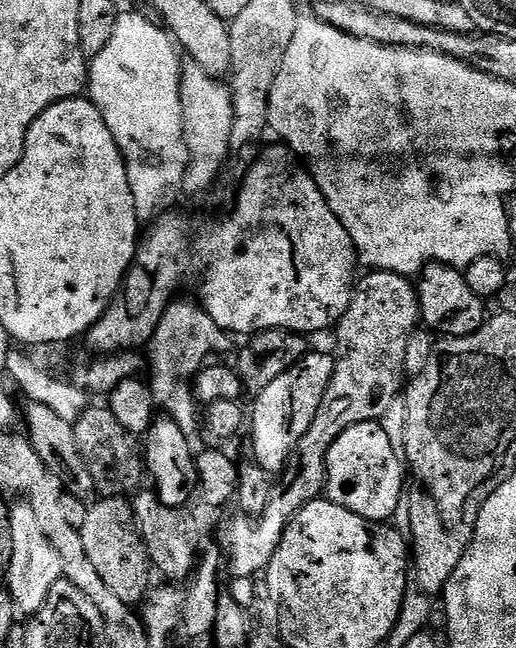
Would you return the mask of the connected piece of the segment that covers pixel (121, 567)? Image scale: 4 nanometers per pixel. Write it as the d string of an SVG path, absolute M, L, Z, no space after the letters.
M127 499L104 500L96 505L93 503L88 509L86 522L78 531L86 558L90 560L90 566L94 566L94 570L98 572L98 578L118 598L122 598L124 604L139 605L150 588L150 561L144 541L140 539L133 524L131 503Z

